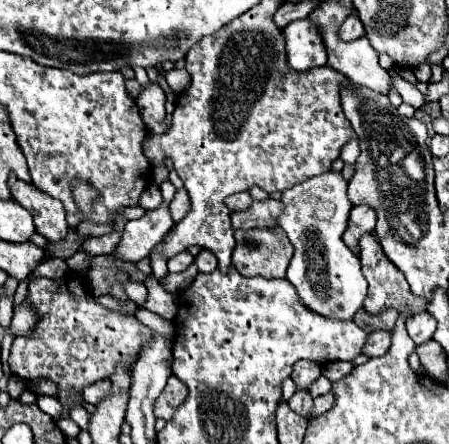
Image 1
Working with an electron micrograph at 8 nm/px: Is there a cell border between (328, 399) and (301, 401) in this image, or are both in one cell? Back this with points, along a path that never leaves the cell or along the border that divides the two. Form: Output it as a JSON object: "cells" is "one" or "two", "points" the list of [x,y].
{"cells":"two","points":[[310,418],[311,411],[313,408],[313,397]]}

